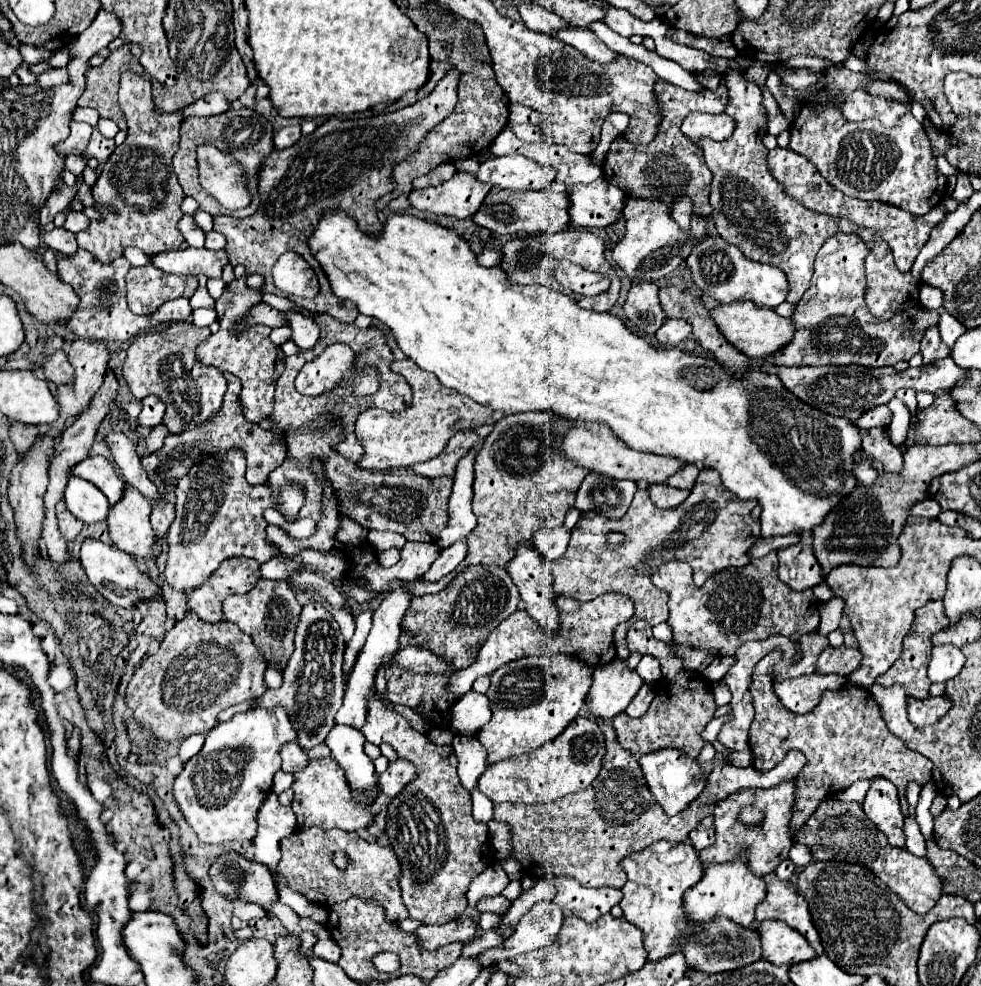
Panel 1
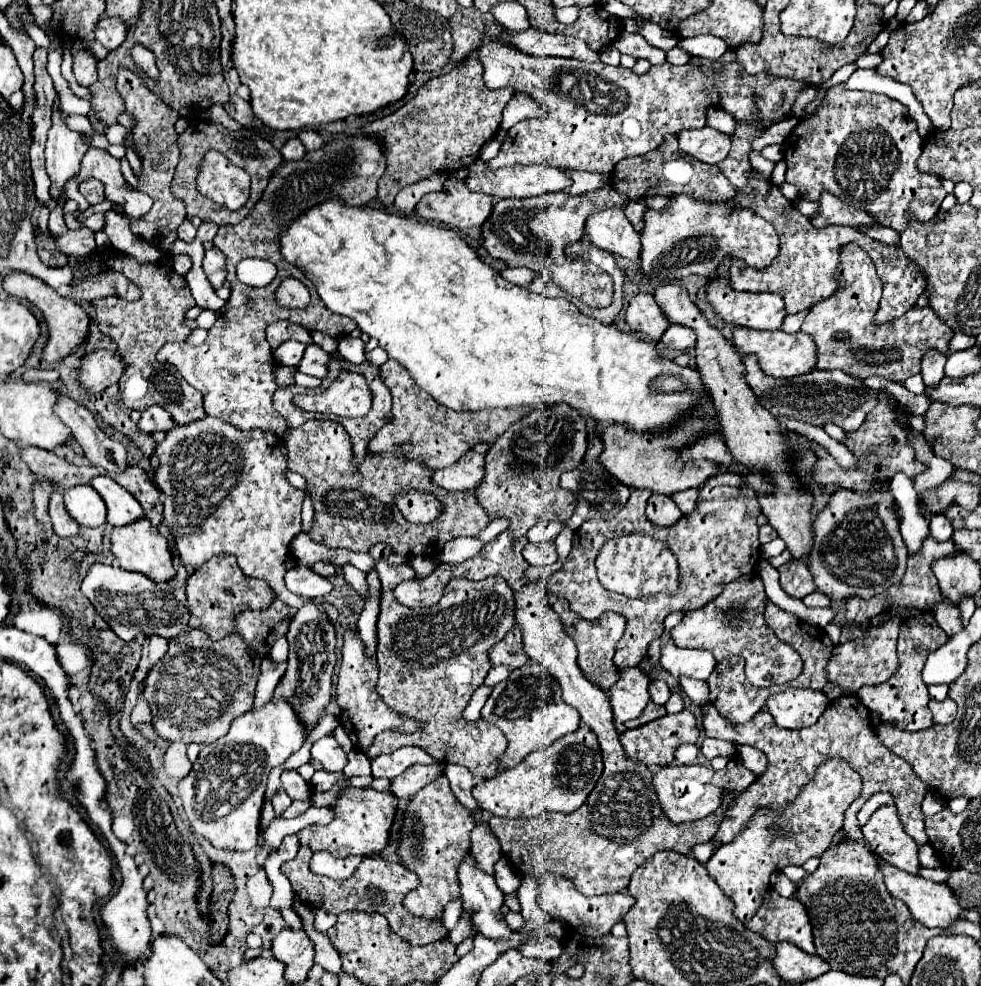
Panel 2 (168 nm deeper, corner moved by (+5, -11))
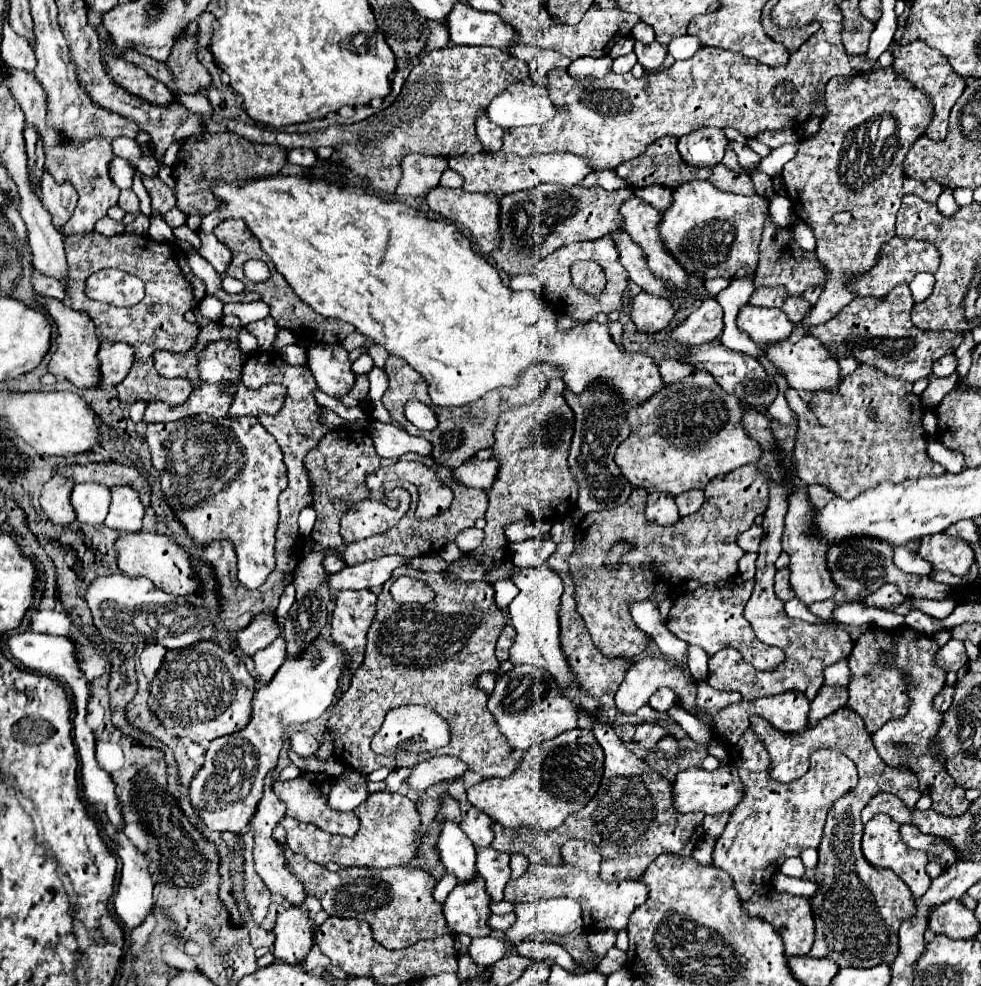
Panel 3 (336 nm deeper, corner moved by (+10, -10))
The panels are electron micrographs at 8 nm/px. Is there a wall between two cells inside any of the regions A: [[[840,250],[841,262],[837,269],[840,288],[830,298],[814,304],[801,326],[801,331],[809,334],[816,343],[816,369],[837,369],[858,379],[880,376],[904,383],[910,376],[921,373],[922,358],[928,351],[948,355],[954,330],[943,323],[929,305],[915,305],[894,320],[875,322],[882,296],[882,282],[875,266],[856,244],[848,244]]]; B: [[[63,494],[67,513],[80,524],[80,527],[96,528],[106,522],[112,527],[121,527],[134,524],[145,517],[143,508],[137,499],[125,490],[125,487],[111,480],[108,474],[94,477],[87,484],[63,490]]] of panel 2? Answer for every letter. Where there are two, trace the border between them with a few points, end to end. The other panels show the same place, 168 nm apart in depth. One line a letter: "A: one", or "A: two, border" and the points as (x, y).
A: one
B: two, border (88, 482), (106, 506), (107, 521)

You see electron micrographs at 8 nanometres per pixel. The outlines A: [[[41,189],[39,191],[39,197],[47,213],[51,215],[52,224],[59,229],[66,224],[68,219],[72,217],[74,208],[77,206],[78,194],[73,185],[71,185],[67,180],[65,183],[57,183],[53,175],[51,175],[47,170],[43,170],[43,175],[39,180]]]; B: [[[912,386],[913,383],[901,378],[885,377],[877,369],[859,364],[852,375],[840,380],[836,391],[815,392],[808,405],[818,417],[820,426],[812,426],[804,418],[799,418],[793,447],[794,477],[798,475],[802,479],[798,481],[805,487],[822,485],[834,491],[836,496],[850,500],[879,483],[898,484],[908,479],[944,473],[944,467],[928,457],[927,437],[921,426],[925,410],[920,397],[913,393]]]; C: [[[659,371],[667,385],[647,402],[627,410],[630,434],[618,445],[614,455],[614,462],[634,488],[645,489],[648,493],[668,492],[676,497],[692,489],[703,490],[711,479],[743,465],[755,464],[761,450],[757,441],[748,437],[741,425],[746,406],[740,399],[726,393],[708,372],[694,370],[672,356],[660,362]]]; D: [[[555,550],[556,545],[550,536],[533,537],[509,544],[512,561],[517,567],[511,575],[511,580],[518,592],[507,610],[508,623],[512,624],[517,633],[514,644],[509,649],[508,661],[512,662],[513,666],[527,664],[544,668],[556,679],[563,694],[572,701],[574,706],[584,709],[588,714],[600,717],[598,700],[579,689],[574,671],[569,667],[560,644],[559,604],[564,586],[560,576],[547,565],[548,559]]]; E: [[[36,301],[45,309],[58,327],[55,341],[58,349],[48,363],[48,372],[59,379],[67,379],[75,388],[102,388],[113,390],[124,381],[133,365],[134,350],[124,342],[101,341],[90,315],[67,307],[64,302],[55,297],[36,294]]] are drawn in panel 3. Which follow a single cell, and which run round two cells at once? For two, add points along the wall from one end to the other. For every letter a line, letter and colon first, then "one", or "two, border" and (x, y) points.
A: one
B: one
C: two, border (695, 370), (683, 378), (667, 384)
D: two, border (546, 564), (531, 567), (517, 568)
E: two, border (102, 341), (96, 354), (99, 363), (98, 386)

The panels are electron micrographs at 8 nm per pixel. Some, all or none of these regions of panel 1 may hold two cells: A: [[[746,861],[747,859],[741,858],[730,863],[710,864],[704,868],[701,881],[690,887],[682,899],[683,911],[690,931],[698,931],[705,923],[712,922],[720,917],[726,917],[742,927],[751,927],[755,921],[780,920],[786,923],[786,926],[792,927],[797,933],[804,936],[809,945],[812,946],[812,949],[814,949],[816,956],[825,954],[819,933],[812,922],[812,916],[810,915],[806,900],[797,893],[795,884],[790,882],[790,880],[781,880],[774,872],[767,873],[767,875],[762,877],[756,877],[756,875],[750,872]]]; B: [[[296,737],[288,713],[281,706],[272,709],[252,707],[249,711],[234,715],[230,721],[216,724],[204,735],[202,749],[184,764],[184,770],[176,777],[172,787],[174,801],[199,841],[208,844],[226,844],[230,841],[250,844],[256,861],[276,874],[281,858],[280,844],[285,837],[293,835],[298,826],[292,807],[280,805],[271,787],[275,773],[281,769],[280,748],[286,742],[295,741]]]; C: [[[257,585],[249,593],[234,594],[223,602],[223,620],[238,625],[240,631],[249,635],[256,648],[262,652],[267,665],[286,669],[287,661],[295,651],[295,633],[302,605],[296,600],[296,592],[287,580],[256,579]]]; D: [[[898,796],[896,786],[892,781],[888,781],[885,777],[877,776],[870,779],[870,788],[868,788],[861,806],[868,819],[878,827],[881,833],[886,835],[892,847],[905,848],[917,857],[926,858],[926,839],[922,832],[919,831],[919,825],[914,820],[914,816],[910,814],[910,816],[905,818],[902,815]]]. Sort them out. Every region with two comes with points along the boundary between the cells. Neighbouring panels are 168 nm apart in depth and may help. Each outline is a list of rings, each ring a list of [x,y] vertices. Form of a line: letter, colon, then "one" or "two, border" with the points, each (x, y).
A: two, border (762, 877), (765, 884), (765, 894), (754, 908), (754, 918), (756, 920)
B: two, border (271, 792), (258, 808), (256, 832), (251, 838), (250, 843)
C: one
D: two, border (905, 818), (902, 825), (905, 847)

